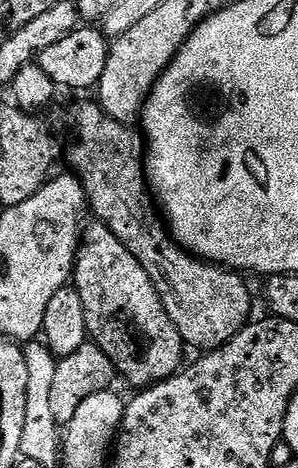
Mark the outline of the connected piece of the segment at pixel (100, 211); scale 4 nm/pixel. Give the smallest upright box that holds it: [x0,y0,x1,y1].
[65,101,253,352]

